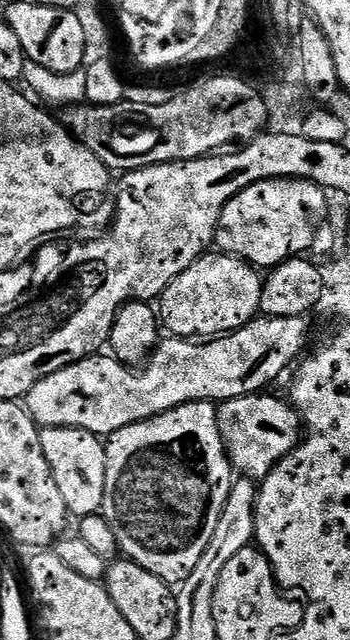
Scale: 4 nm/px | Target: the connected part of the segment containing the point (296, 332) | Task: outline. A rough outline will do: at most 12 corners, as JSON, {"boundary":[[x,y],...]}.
{"boundary":[[306,316],[196,343],[136,371],[86,357],[41,379],[40,427],[106,439],[190,401],[258,393],[307,343]]}

